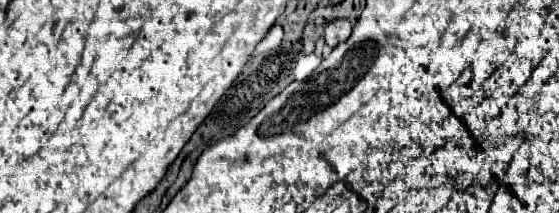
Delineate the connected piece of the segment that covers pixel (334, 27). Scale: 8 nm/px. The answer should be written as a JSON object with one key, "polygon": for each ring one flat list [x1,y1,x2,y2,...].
{"polygon":[[346,18,334,20,334,22,330,22,330,24,326,26,326,44,328,44,330,48,338,46,340,42,344,42,344,40,350,36,350,32,352,32,350,20,346,20]]}

